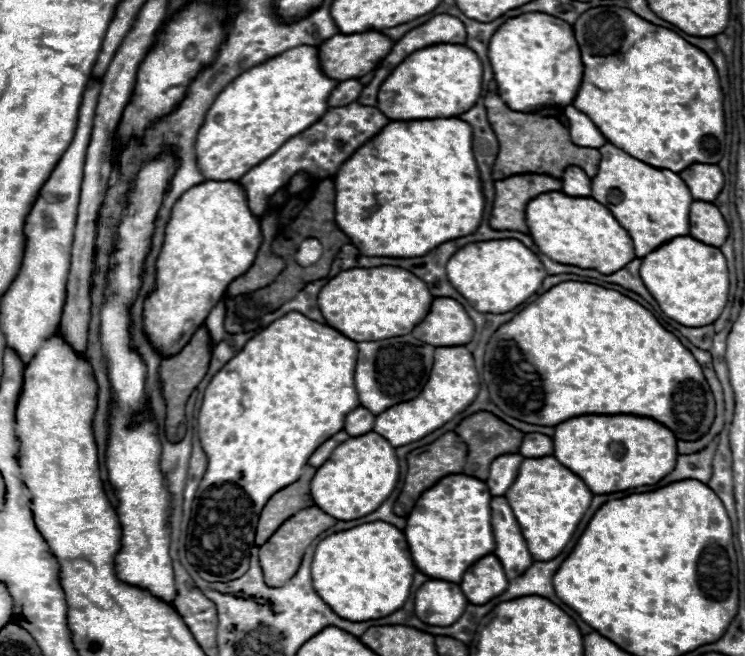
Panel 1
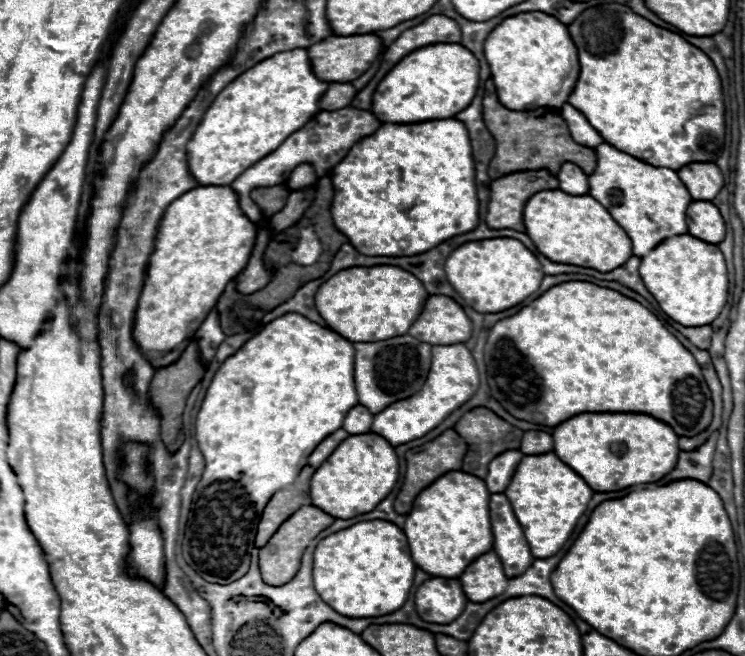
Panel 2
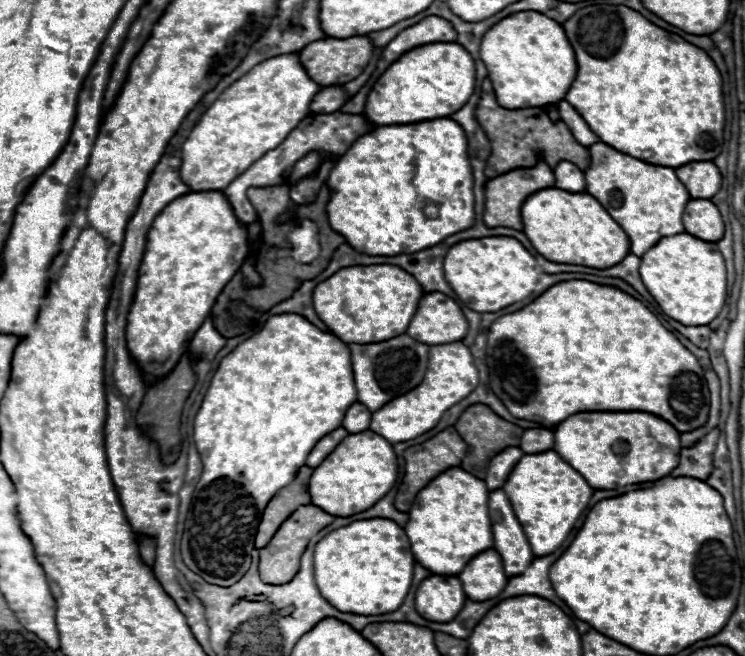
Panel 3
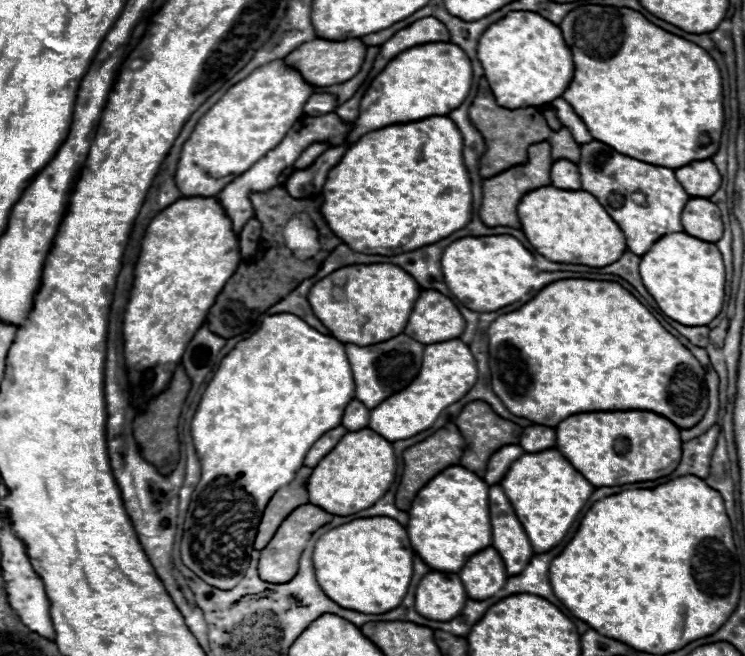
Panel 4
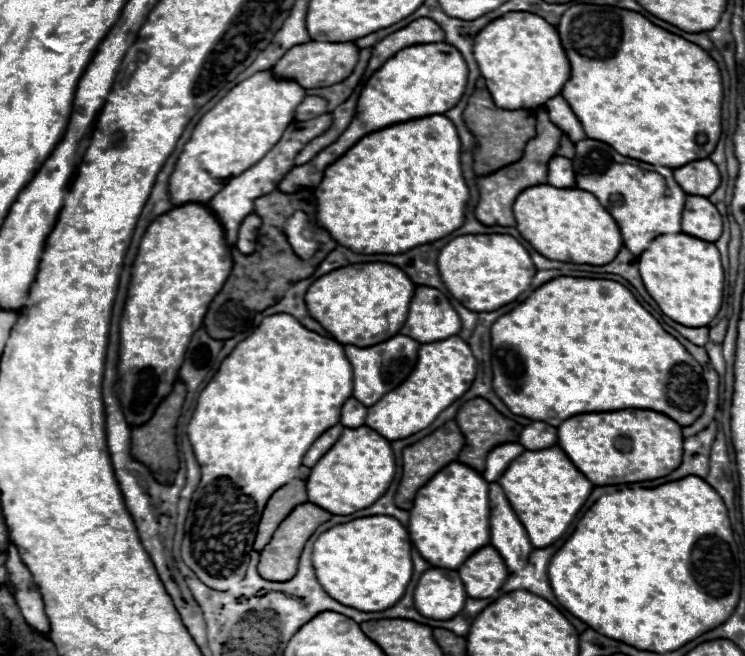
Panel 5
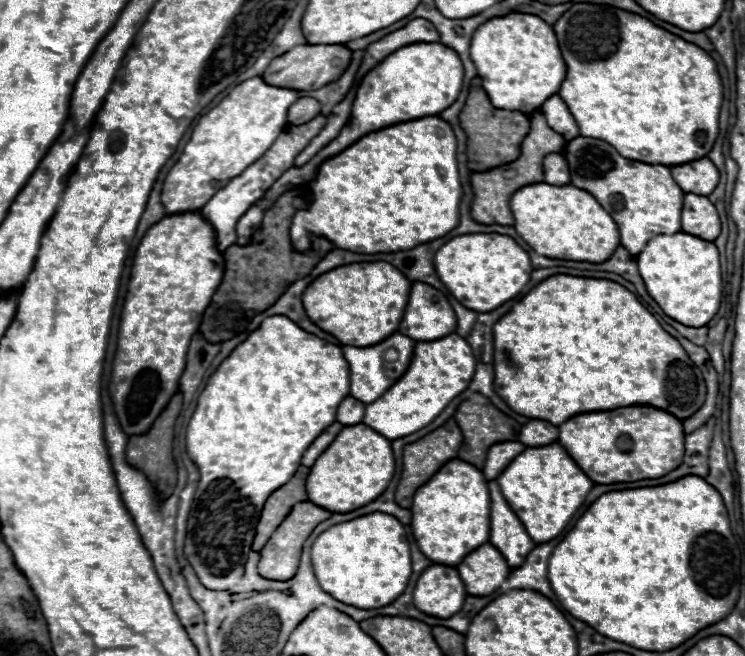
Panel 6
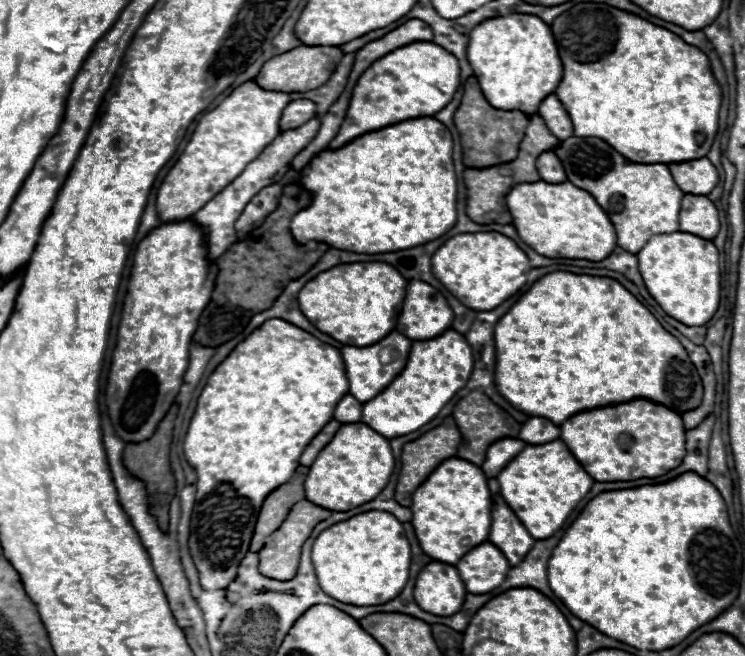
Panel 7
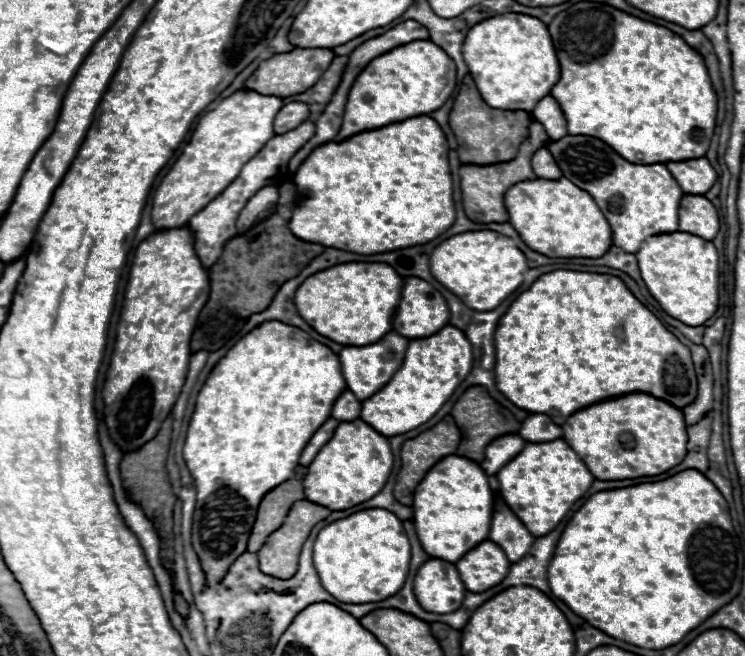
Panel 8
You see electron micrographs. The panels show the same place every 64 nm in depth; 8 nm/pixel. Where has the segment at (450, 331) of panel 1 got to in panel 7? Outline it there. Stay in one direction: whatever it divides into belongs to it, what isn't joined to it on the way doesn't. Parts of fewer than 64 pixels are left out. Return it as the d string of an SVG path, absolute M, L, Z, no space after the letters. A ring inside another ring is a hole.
M410 282L396 330L410 340L430 340L452 328L454 312L448 300L424 282Z

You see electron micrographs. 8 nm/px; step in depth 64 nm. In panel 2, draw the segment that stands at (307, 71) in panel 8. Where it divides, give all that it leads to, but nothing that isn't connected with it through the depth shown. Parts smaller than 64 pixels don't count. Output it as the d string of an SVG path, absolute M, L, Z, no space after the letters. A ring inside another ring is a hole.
M364 34L364 36L332 36L326 38L324 42L318 42L316 46L310 46L310 60L314 66L314 74L320 80L326 82L352 82L358 76L362 76L378 58L380 52L384 52L386 46L376 34Z

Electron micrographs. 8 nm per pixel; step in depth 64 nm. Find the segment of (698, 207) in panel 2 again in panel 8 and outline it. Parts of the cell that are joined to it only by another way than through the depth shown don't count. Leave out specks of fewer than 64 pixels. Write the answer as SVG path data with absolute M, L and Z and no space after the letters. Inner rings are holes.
M684 194L680 200L680 232L698 234L704 240L712 240L718 234L720 222L714 204L698 194Z

